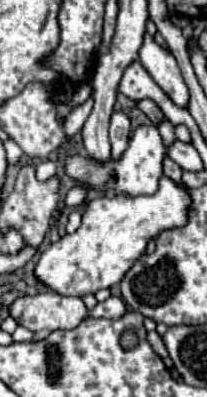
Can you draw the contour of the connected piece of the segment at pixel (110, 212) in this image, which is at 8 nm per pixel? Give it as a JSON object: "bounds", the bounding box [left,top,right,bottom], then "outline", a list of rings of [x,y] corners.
{"bounds":[35,176,191,296],"outline":[[[167,176],[161,178],[159,190],[153,196],[103,196],[87,202],[83,222],[77,232],[65,234],[51,244],[35,266],[35,278],[51,292],[61,296],[95,294],[101,288],[119,284],[125,272],[145,252],[149,238],[161,230],[183,226],[187,222],[187,208],[191,200],[185,188],[179,188]]]}

